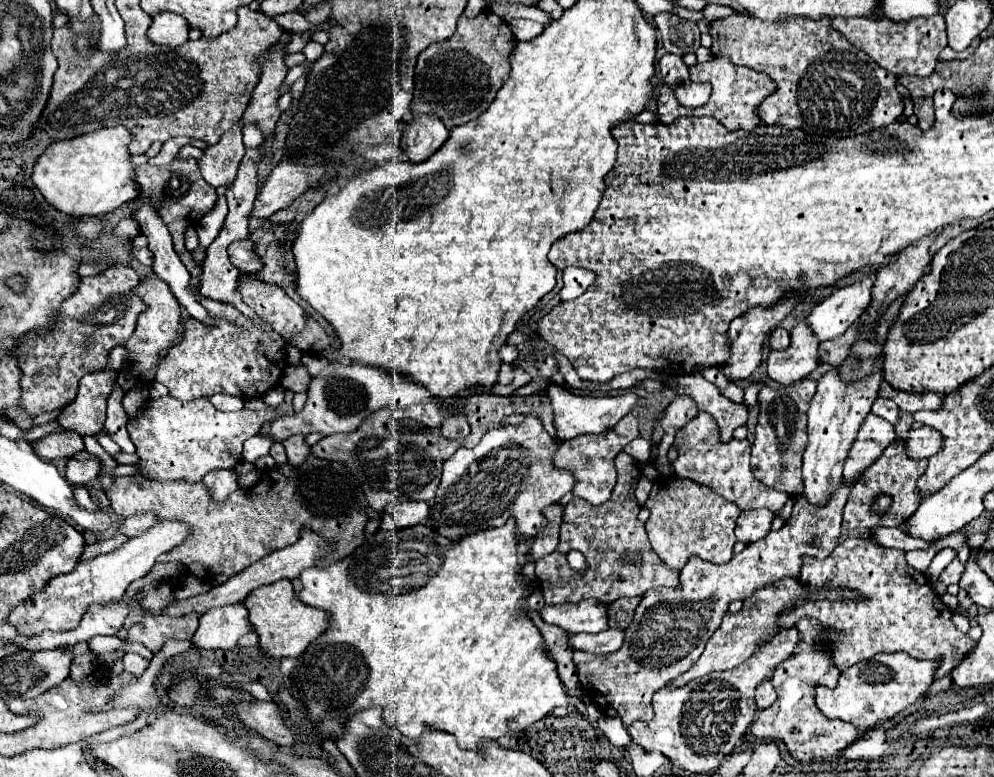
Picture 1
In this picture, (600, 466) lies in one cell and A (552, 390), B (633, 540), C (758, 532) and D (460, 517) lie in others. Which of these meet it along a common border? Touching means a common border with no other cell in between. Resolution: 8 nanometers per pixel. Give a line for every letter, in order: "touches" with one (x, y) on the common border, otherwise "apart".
A: touches (596, 433)
B: touches (612, 489)
C: apart
D: touches (563, 469)

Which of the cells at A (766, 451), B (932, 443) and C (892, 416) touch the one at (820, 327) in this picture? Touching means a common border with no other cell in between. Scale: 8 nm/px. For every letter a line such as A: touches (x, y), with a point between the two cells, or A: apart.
A: apart
B: apart
C: apart

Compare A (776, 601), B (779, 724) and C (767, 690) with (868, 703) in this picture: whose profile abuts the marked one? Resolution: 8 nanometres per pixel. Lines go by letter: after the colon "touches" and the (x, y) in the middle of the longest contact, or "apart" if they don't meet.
A: apart
B: touches (824, 713)
C: apart

